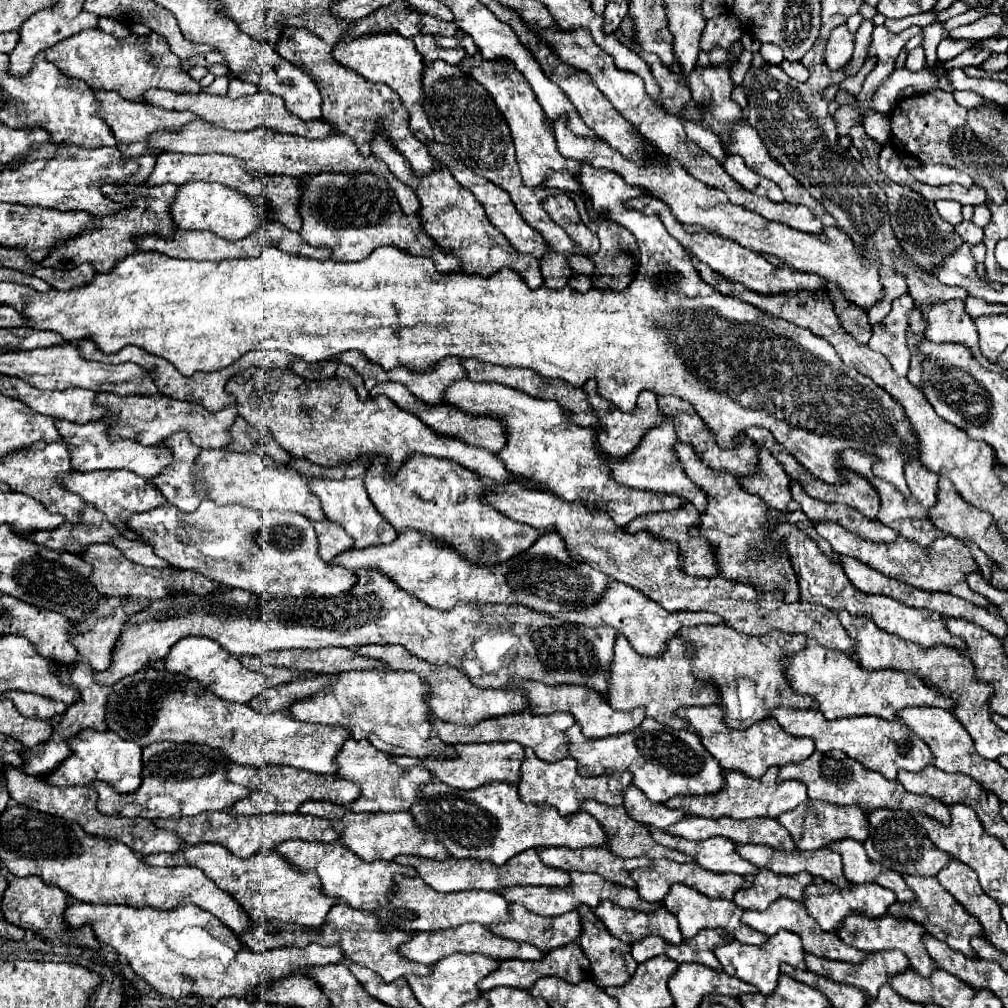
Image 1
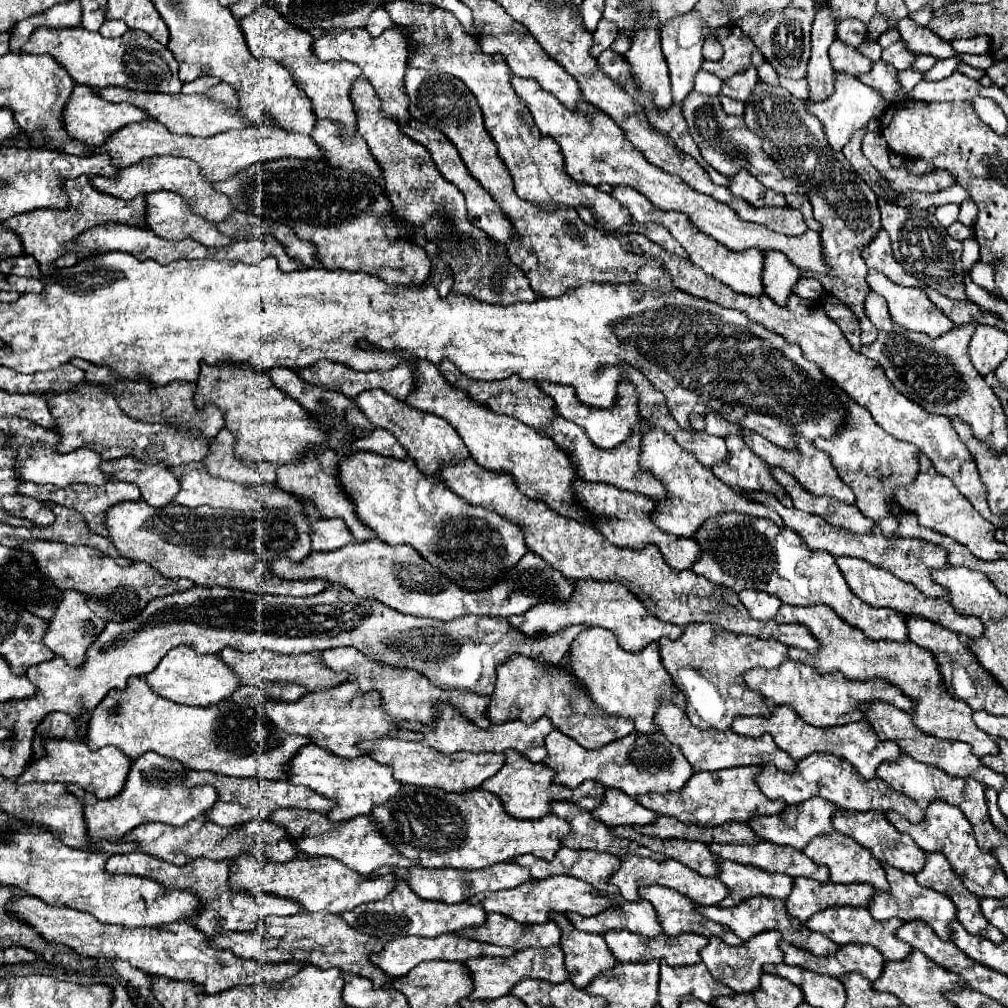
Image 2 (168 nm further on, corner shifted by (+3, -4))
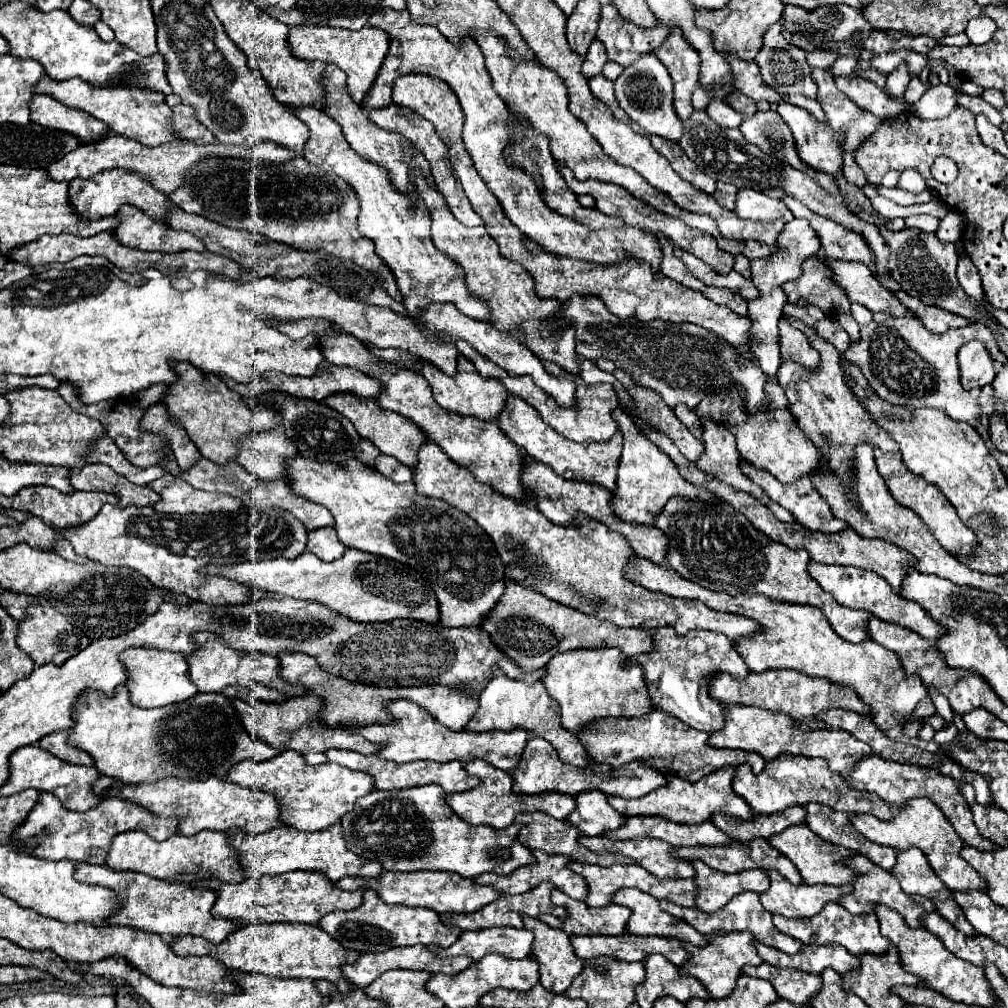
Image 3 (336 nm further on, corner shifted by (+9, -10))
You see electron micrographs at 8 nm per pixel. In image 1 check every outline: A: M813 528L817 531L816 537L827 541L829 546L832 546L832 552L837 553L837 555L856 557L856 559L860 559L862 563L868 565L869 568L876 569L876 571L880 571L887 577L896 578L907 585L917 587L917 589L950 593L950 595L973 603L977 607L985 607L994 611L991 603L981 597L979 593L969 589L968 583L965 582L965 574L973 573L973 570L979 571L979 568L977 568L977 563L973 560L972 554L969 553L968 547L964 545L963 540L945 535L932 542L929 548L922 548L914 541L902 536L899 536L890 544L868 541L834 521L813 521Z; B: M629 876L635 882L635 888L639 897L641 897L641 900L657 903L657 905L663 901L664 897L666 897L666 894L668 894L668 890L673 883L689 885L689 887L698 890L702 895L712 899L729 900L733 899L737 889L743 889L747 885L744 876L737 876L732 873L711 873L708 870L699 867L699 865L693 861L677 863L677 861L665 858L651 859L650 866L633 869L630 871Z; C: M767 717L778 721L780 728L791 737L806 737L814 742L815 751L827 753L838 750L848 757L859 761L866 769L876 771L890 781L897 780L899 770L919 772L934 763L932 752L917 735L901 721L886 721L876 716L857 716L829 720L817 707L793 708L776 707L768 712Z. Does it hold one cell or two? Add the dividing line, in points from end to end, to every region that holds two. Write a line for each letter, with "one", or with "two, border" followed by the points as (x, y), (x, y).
A: one
B: one
C: one

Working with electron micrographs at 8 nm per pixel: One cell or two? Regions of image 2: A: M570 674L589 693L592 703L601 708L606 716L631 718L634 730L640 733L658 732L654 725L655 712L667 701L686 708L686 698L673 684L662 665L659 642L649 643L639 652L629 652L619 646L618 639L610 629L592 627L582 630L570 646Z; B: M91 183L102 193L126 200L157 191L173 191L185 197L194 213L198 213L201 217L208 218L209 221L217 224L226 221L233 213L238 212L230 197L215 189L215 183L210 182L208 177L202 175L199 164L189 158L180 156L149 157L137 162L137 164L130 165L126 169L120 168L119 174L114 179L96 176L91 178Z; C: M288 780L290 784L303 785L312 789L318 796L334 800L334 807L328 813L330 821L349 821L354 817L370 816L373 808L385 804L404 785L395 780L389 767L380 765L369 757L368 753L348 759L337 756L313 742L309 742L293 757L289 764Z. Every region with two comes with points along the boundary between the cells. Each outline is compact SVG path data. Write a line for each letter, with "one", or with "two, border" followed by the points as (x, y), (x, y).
A: one
B: one
C: one

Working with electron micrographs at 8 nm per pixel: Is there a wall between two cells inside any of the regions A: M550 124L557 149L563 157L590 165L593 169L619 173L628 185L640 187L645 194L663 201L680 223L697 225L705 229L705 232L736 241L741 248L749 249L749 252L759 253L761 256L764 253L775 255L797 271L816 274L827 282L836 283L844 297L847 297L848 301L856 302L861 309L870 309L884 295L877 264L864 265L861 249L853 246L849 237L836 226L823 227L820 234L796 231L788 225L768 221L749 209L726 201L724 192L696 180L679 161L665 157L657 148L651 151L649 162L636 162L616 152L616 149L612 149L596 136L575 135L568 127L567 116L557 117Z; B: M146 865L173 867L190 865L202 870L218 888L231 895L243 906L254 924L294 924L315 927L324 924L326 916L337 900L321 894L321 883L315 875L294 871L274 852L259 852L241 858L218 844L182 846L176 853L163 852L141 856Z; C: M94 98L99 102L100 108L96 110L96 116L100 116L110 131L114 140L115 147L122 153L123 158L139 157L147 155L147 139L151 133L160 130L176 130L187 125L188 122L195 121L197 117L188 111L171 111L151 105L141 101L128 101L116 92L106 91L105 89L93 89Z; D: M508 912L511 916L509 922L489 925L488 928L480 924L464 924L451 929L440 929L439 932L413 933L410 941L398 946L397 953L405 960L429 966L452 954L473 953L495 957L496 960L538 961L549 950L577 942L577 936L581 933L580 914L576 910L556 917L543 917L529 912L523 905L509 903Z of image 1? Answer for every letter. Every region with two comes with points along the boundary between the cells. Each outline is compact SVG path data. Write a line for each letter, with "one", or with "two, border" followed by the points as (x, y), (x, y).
A: one
B: one
C: one
D: two, border (486, 928), (498, 936), (533, 944), (544, 954)

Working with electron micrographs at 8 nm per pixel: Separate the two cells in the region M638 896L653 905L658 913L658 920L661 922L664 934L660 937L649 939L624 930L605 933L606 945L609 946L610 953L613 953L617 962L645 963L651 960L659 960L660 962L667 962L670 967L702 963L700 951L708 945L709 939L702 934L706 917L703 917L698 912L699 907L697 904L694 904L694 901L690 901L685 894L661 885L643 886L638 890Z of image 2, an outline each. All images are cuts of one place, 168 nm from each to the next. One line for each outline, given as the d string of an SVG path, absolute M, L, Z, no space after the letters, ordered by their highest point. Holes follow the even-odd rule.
M649 885L641 887L638 896L653 905L658 913L662 932L668 937L678 937L688 932L702 934L706 917L698 912L697 904L685 894L661 885Z
M614 930L605 933L604 939L609 946L610 953L616 957L617 962L645 963L651 960L667 962L670 967L687 966L702 963L700 951L708 945L708 937L698 933L683 933L678 937L668 937L663 934L653 939L641 937L630 931Z

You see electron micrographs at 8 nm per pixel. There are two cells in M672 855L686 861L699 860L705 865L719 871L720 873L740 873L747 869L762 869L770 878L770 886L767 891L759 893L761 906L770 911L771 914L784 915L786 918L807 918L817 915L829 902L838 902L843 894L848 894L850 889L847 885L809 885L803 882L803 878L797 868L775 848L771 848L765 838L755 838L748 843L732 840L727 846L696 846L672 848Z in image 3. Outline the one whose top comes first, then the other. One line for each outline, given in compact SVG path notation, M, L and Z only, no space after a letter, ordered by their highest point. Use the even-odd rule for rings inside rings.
M755 838L748 843L740 843L740 841L732 840L727 846L696 846L696 847L681 847L681 849L672 848L672 855L676 858L686 859L686 861L699 860L705 865L719 871L720 873L740 873L747 869L762 869L778 871L790 883L804 883L801 874L797 868L775 848L771 848L768 840L765 838Z
M764 870L770 878L767 891L759 893L761 906L771 914L786 918L807 918L817 915L829 902L838 902L843 894L848 894L847 885L793 884L775 870Z

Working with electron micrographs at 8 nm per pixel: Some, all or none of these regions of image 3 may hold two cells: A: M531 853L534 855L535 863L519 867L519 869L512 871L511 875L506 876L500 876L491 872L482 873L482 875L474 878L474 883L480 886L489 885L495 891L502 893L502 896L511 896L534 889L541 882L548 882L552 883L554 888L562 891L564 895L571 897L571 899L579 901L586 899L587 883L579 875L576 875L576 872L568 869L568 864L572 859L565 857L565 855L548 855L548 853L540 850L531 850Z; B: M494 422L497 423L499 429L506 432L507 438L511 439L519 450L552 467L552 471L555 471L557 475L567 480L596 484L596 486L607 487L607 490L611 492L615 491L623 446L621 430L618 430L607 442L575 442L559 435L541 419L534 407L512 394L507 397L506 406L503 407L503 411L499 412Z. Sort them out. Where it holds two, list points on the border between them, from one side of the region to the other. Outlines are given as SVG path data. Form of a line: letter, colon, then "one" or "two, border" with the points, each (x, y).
A: one
B: one

